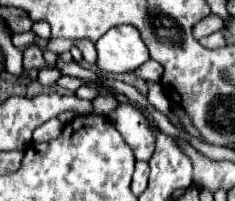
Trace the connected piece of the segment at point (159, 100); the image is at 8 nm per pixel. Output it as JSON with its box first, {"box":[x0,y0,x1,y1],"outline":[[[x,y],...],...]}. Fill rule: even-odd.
{"box":[147,81,169,117],"outline":[[[149,81],[149,95],[147,95],[147,101],[149,101],[159,113],[163,113],[165,117],[169,115],[169,99],[167,99],[167,95],[161,93],[159,83]]]}

